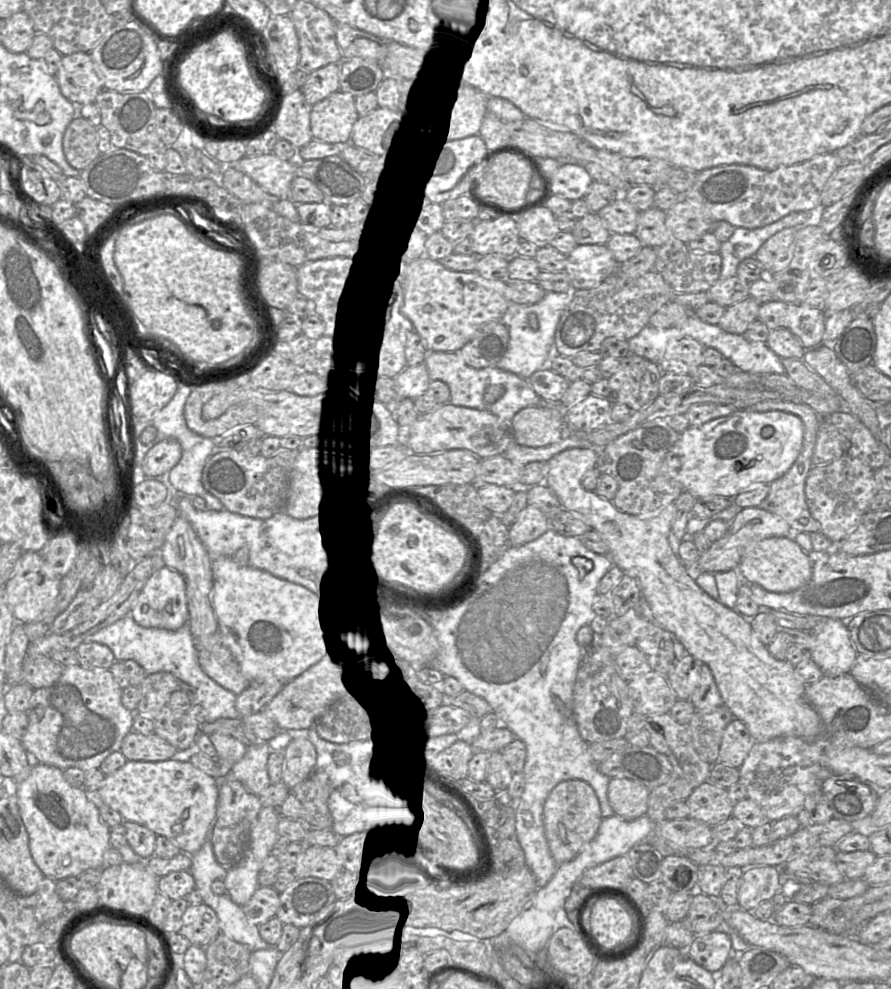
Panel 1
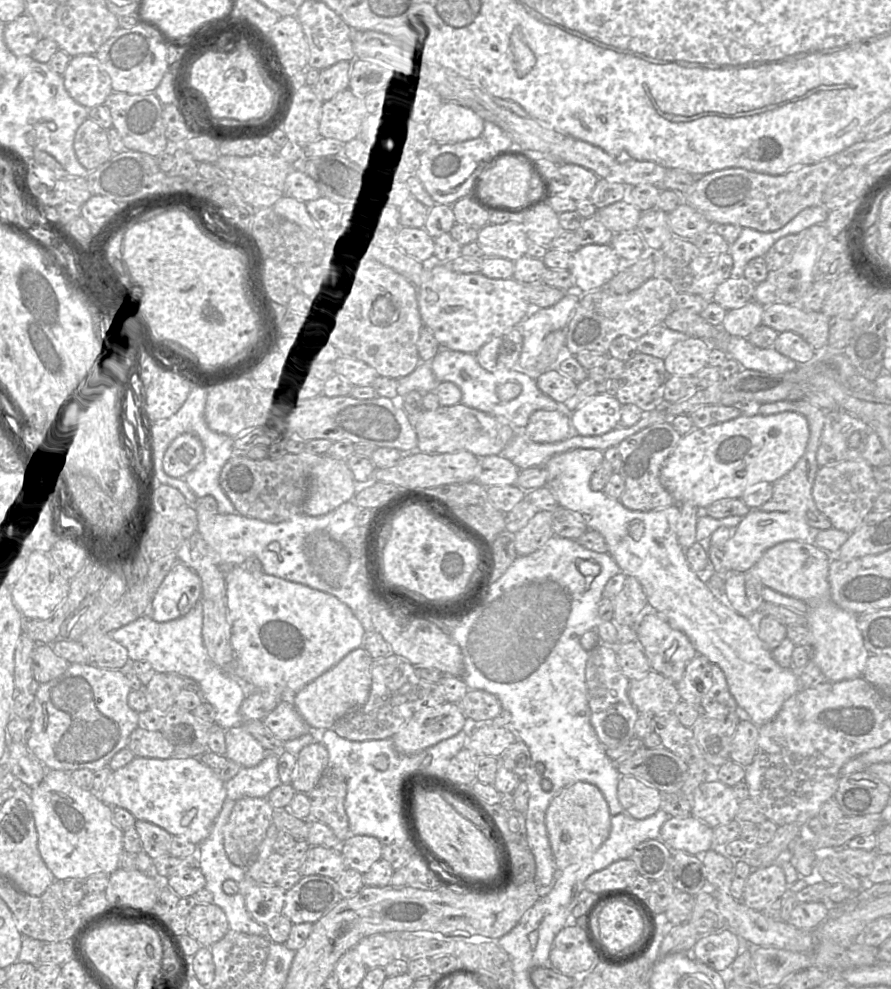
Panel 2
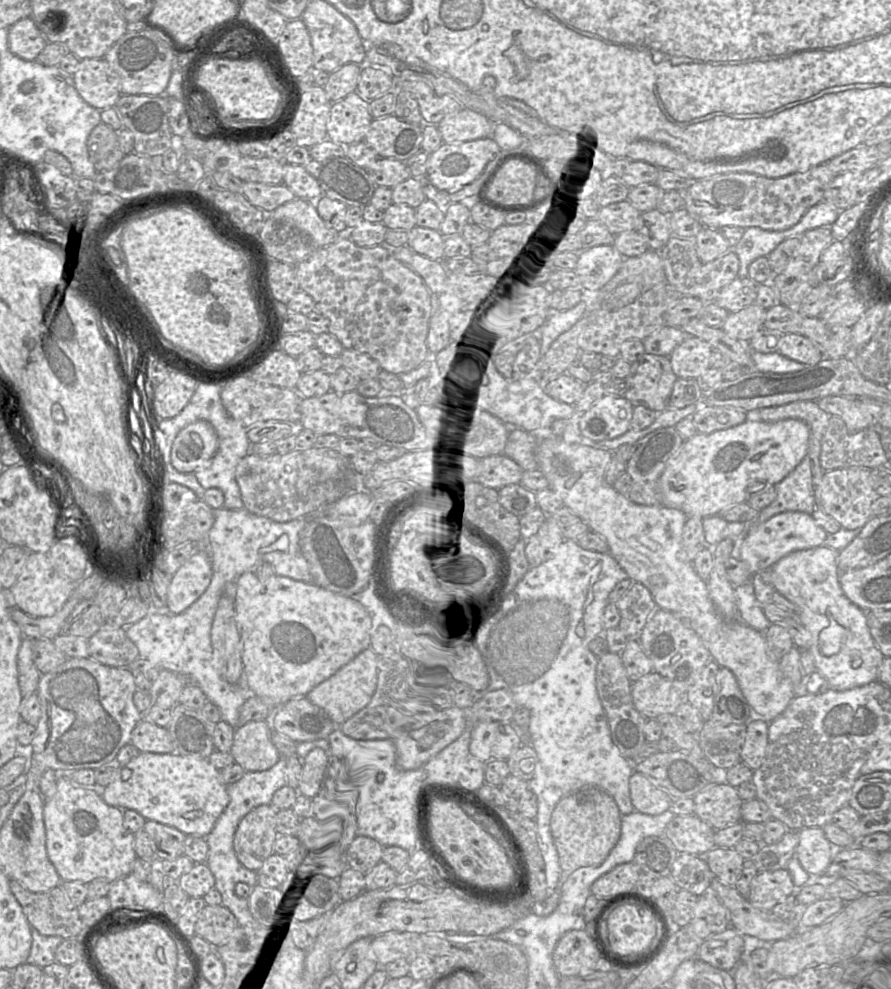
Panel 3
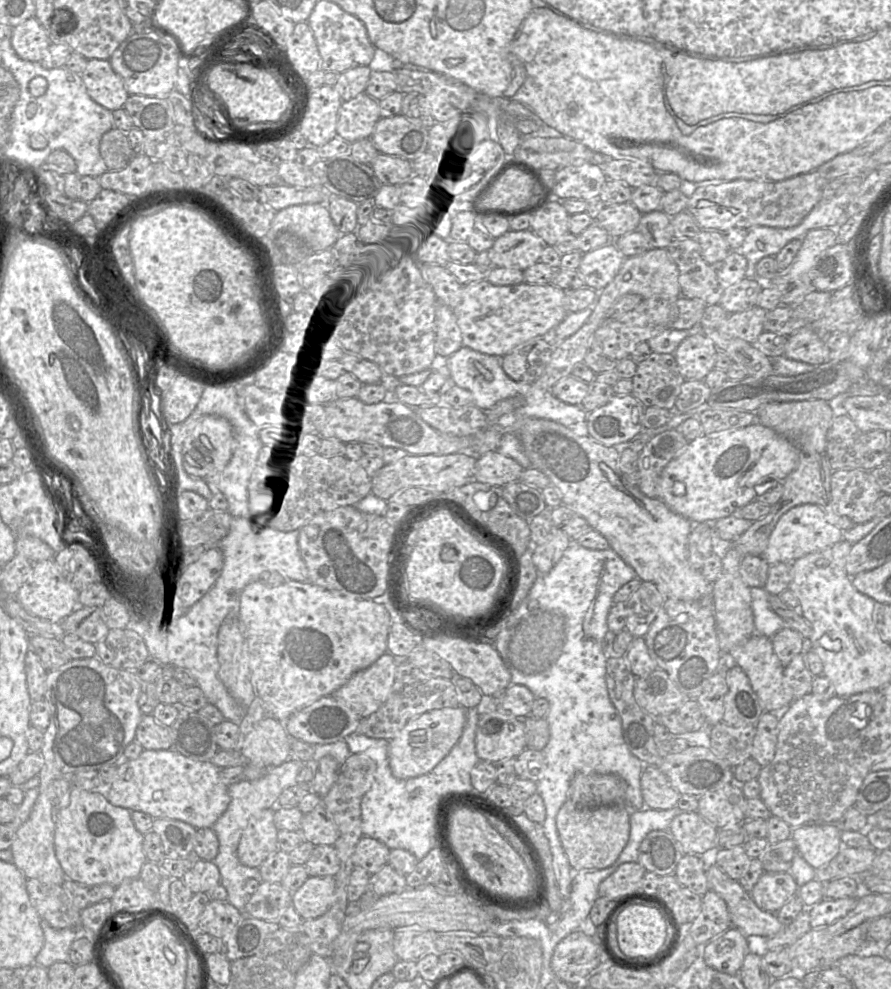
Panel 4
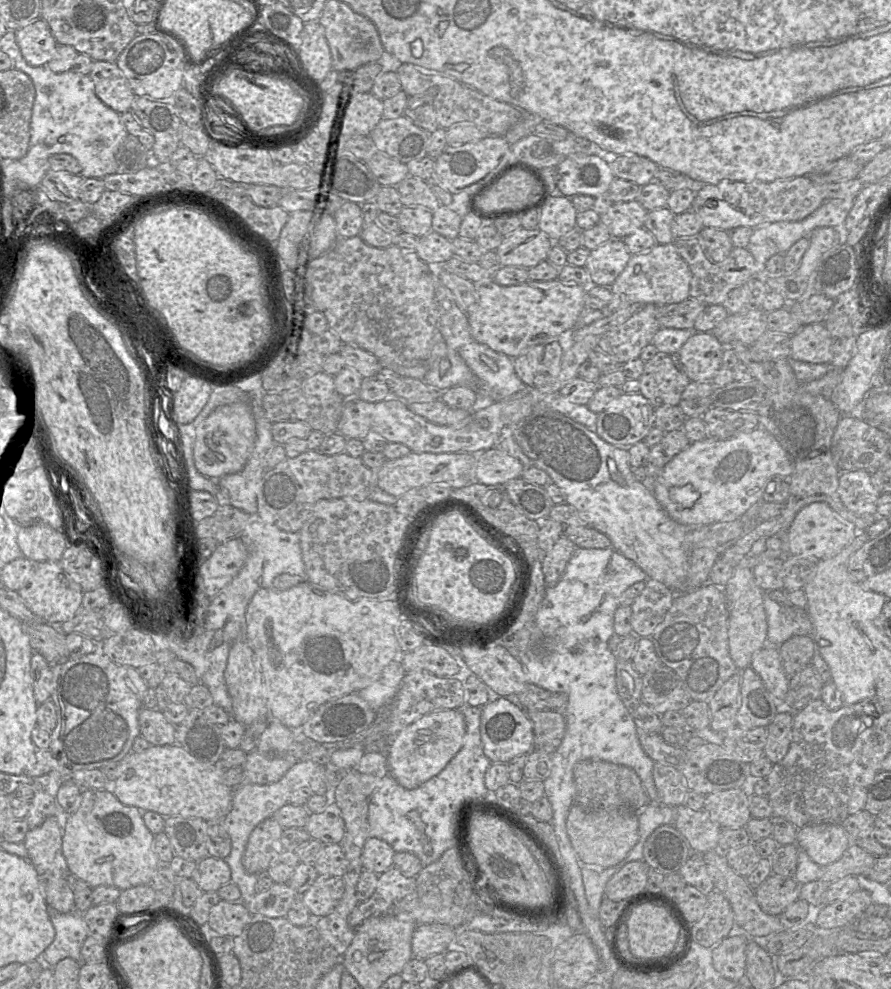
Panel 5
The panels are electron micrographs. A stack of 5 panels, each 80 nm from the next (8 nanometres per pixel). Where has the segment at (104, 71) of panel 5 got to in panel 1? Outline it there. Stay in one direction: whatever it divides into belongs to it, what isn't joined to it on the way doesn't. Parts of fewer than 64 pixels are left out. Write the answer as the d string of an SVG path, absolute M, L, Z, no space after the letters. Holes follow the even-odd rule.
M87 52L62 55L55 78L62 95L76 106L94 103L103 90L96 66Z

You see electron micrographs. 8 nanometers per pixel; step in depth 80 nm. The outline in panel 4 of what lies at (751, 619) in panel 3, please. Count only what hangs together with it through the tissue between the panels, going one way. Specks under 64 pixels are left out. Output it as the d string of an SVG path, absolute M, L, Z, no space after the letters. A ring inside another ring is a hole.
M751 587L750 593L756 633L771 638L779 630L787 627L784 619L771 609L769 594L765 589Z

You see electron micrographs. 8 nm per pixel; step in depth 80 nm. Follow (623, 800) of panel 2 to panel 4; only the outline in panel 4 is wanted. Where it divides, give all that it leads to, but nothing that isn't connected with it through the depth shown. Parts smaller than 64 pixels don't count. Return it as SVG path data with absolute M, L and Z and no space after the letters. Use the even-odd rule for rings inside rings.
M645 766L640 784L645 807L669 810L677 806L681 795L657 766Z

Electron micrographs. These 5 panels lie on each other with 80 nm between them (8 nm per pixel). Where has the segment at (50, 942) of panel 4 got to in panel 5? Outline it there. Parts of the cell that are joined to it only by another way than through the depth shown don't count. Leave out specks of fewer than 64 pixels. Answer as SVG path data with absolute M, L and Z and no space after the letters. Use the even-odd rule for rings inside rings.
M49 908L49 915L55 929L55 938L39 960L48 967L54 967L64 958L81 961L81 947L90 935L83 913L59 913Z

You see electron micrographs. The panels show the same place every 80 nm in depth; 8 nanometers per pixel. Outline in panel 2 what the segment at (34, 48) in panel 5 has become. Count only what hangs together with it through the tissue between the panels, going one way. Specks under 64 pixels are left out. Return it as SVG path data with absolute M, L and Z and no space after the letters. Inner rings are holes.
M26 12L7 22L4 28L4 42L17 56L31 55L40 38L34 19Z

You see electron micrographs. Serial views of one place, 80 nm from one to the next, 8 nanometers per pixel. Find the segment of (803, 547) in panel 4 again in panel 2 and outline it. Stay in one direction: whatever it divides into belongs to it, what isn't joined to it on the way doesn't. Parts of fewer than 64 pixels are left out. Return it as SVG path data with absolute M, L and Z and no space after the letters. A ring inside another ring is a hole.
M751 510L742 518L724 546L725 568L729 573L747 573L769 548L785 541L814 543L815 536L819 531L822 530L812 528L793 513Z

